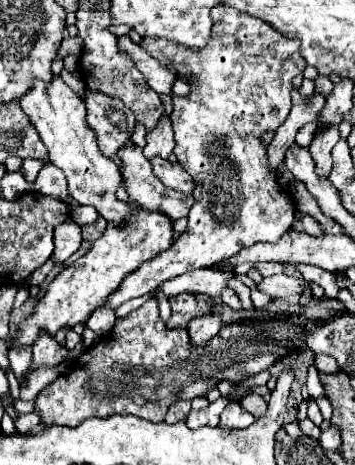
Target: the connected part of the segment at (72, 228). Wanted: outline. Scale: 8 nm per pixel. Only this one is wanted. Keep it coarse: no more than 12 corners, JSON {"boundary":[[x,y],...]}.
{"boundary":[[68,221],[54,229],[54,265],[80,249],[82,233]]}

